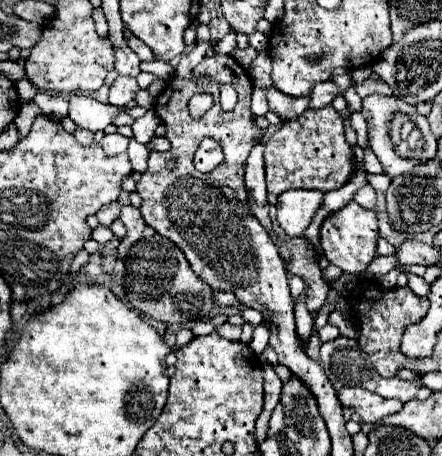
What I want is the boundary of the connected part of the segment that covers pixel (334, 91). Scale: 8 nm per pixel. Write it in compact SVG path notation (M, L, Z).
M331 80L329 82L321 82L311 92L311 108L329 106L335 100L335 96L341 96L341 94L343 94L343 90L339 90L335 86L335 82L331 82Z

